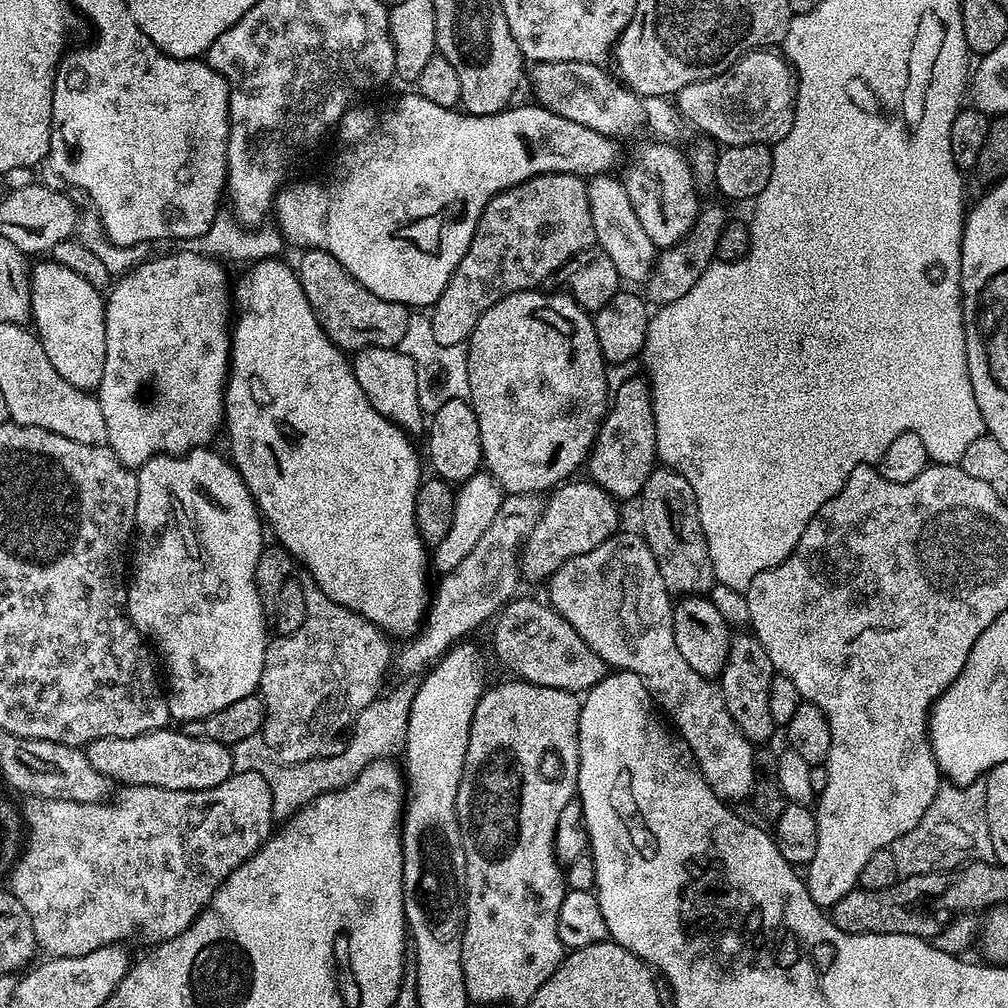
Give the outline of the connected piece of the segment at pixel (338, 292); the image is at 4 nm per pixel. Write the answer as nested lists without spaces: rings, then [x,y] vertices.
[[[309,248],[301,256],[304,257],[300,260],[300,268],[298,267],[300,285],[322,326],[322,330],[334,344],[337,344],[348,354],[365,350],[392,350],[399,346],[402,342],[402,334],[406,334],[410,315],[407,304],[386,302],[382,298],[378,298],[378,294],[366,290],[366,286],[362,286],[362,282],[358,282],[351,276],[346,270],[346,266],[342,266],[342,262],[338,262],[338,258],[334,258],[334,254],[326,254],[317,248]]]

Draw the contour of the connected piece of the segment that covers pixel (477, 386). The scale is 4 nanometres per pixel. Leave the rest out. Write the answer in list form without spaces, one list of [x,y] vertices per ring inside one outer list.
[[[529,290],[515,292],[502,302],[490,306],[482,318],[478,318],[478,326],[474,326],[472,335],[466,341],[466,363],[468,365],[468,381],[470,394],[467,399],[472,405],[474,414],[478,418],[478,434],[482,438],[483,467],[499,482],[501,488],[508,494],[541,494],[565,483],[573,475],[572,471],[593,451],[596,433],[600,430],[600,423],[608,411],[610,403],[610,384],[608,388],[608,372],[606,361],[602,354],[602,346],[598,346],[598,334],[593,317],[571,295],[556,296],[551,300],[543,296],[543,291]]]

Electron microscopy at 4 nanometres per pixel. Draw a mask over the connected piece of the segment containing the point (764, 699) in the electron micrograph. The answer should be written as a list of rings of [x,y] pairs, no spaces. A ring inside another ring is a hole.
[[[751,634],[733,635],[729,642],[729,656],[723,672],[718,677],[718,687],[724,696],[726,710],[730,710],[730,718],[742,730],[746,739],[753,745],[760,746],[778,731],[778,725],[770,714],[770,688],[774,669],[770,662],[770,654],[766,654],[766,646],[758,642]]]

